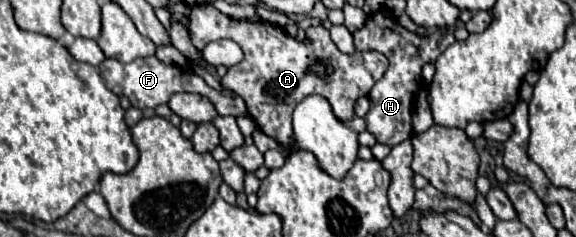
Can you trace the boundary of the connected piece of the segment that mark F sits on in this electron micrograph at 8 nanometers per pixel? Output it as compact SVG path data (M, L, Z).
M148 56L148 58L138 58L130 64L124 64L120 60L114 60L114 58L106 58L100 66L98 66L100 74L104 76L104 82L106 86L118 94L118 96L126 96L132 106L144 110L144 108L156 108L160 104L166 104L174 94L178 92L196 92L196 94L204 94L208 96L218 114L220 116L238 116L238 114L246 114L246 106L242 102L242 98L228 98L228 96L222 96L218 90L210 88L200 76L196 76L194 72L190 70L184 70L180 66L168 66L168 64L162 64L156 56Z

